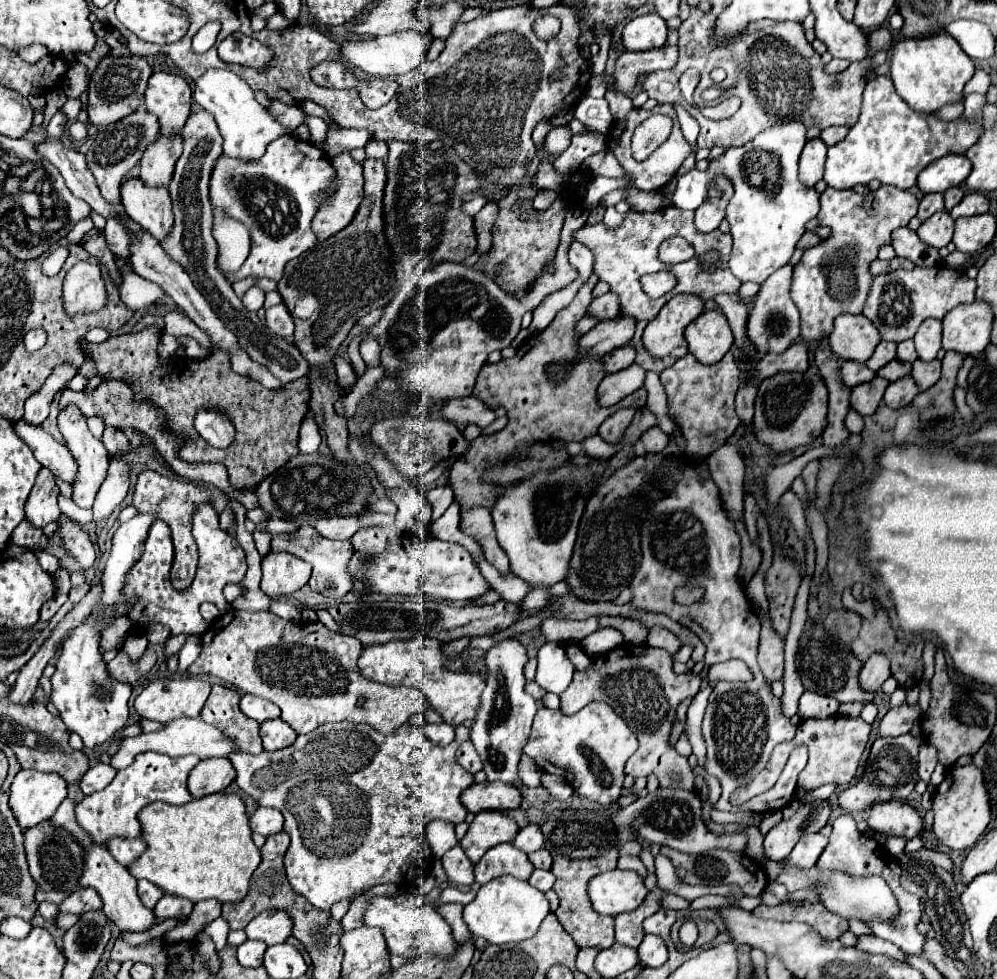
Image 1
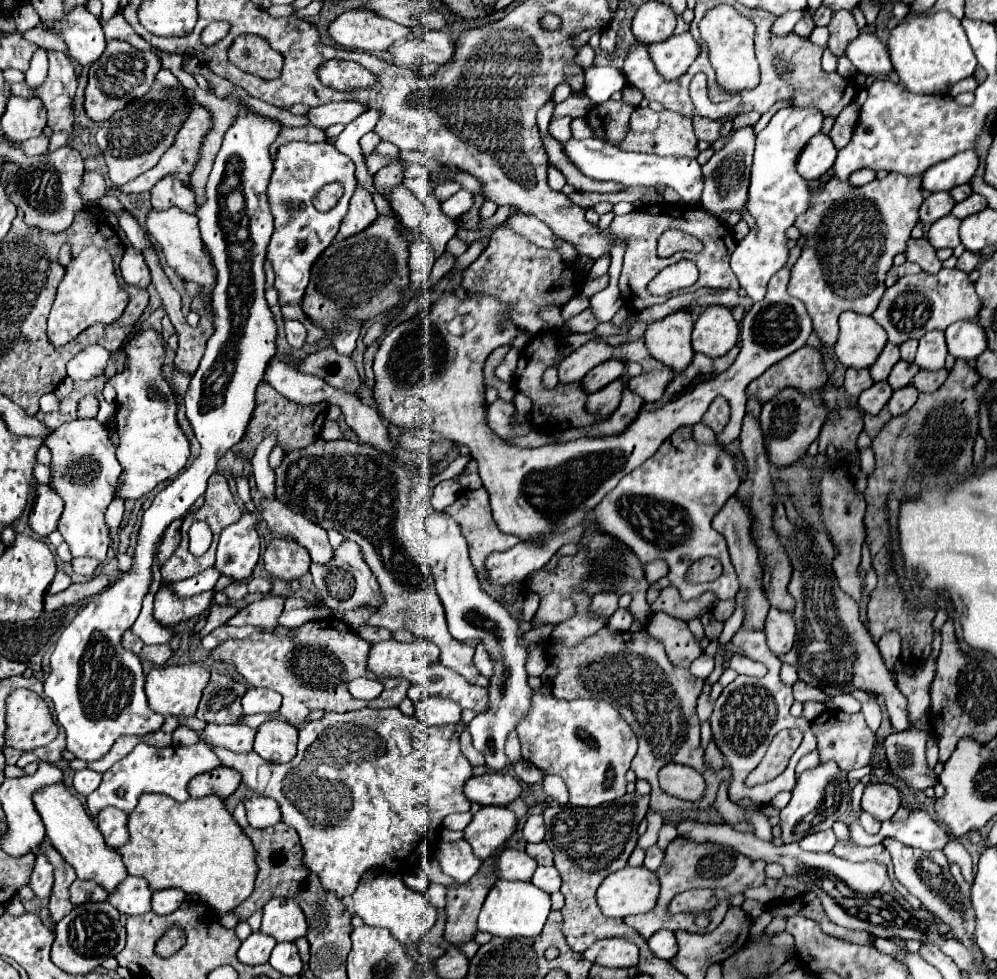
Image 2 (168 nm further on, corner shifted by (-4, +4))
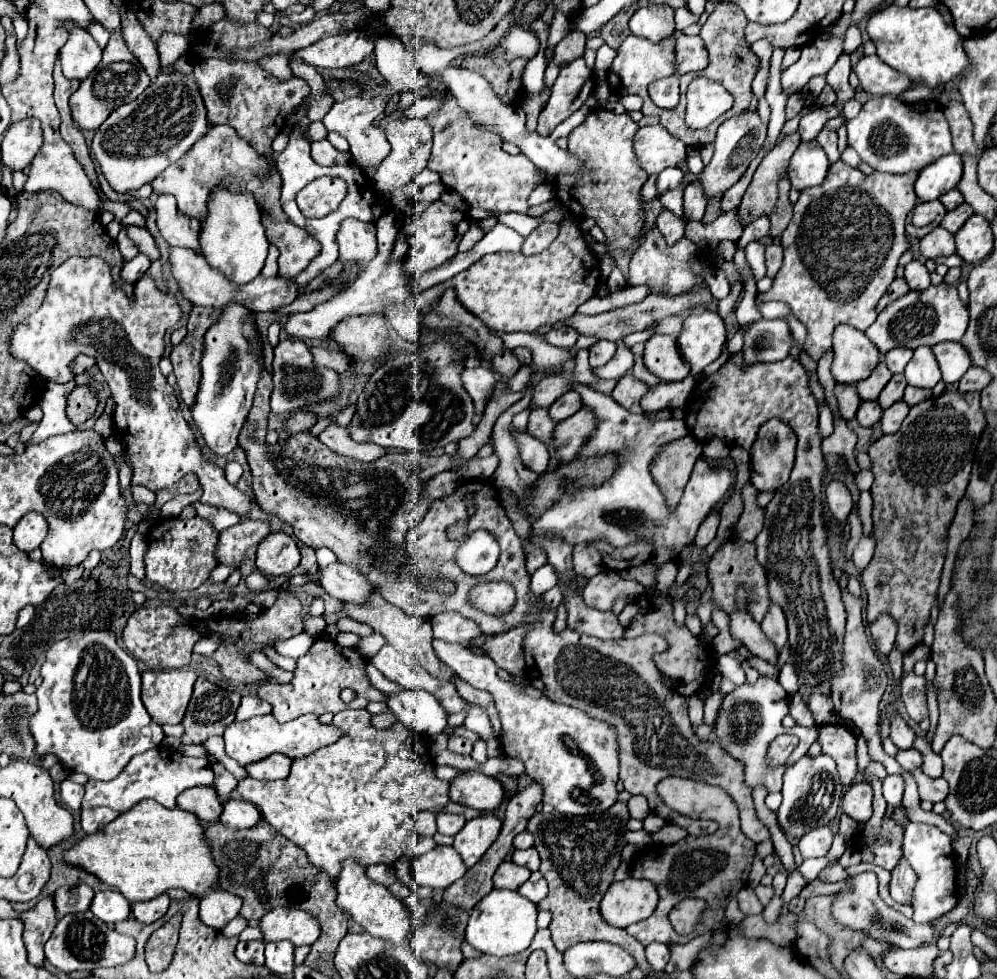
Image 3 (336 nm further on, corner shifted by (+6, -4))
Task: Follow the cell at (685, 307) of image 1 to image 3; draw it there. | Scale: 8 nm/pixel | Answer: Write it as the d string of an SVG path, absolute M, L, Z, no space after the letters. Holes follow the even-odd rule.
M654 334L644 348L644 364L662 382L678 382L690 374L690 364L680 356L672 336Z

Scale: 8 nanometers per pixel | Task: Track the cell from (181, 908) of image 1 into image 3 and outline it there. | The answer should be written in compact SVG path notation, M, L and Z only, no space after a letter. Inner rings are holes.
M166 894L156 896L148 902L132 902L132 916L140 922L152 924L152 922L156 922L158 918L162 918L166 914L168 904L170 904L170 898Z

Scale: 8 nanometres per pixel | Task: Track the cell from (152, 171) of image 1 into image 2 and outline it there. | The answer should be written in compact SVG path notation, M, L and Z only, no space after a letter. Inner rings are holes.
M164 176L164 180L158 180L150 190L150 194L154 208L178 206L186 212L196 212L194 192L188 188L188 184L180 184L176 176Z

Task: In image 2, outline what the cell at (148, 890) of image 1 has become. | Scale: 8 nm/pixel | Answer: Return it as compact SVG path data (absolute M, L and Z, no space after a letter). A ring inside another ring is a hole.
M128 876L114 892L108 902L122 914L146 914L152 910L152 890L144 878Z

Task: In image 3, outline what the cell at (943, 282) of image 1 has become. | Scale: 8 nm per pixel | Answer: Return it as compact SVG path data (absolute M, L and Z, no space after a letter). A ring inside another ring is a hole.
M938 284L930 286L926 292L908 292L906 296L888 304L876 318L876 322L866 330L866 336L878 346L882 354L892 348L906 346L934 346L938 342L960 342L968 328L968 308L960 302L958 292L954 286Z

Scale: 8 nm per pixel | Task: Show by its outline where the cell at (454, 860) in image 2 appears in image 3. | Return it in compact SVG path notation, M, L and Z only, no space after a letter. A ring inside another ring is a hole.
M436 846L434 850L410 860L412 876L418 886L444 890L466 874L466 864L452 846Z

